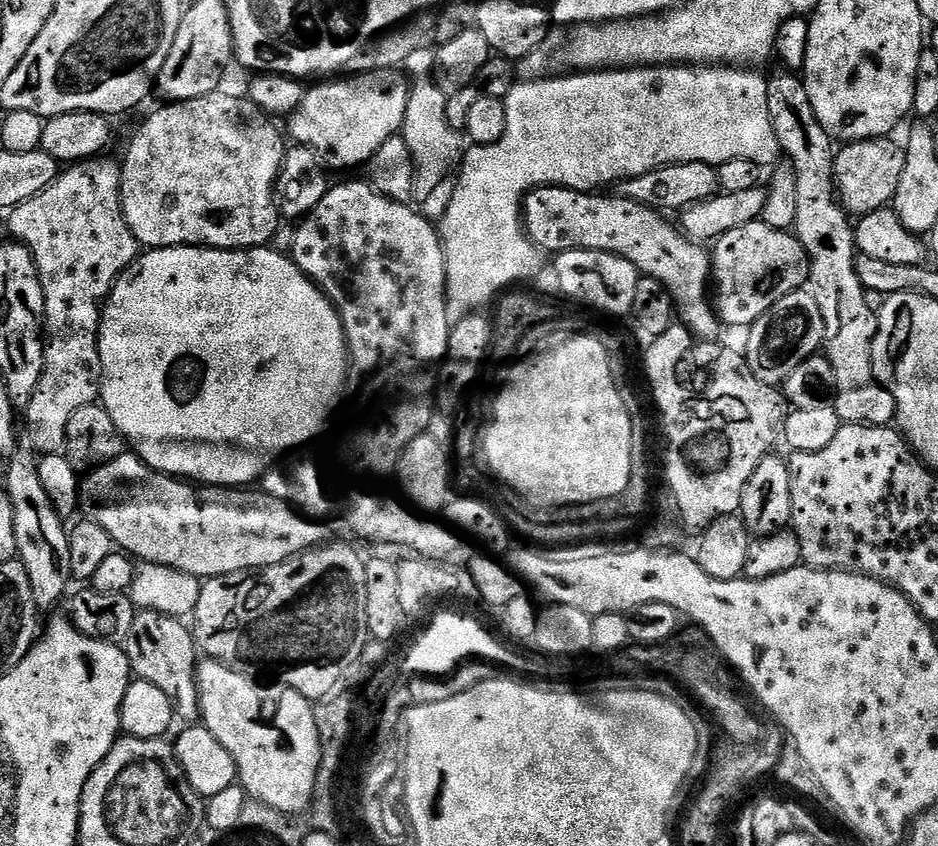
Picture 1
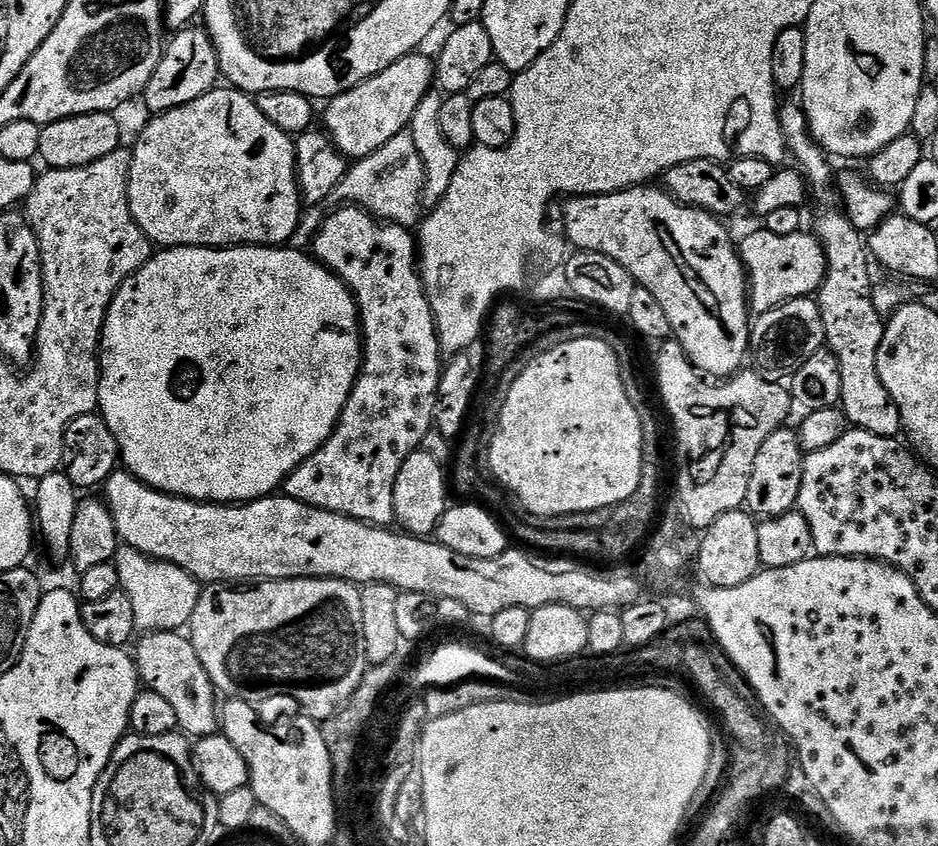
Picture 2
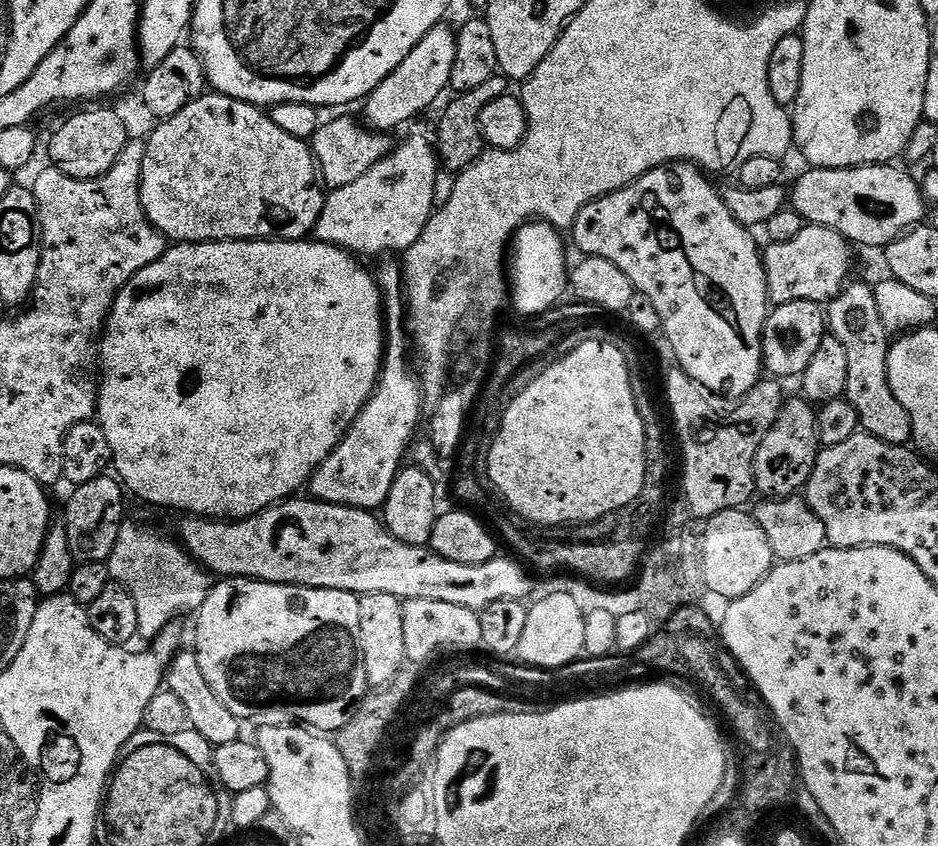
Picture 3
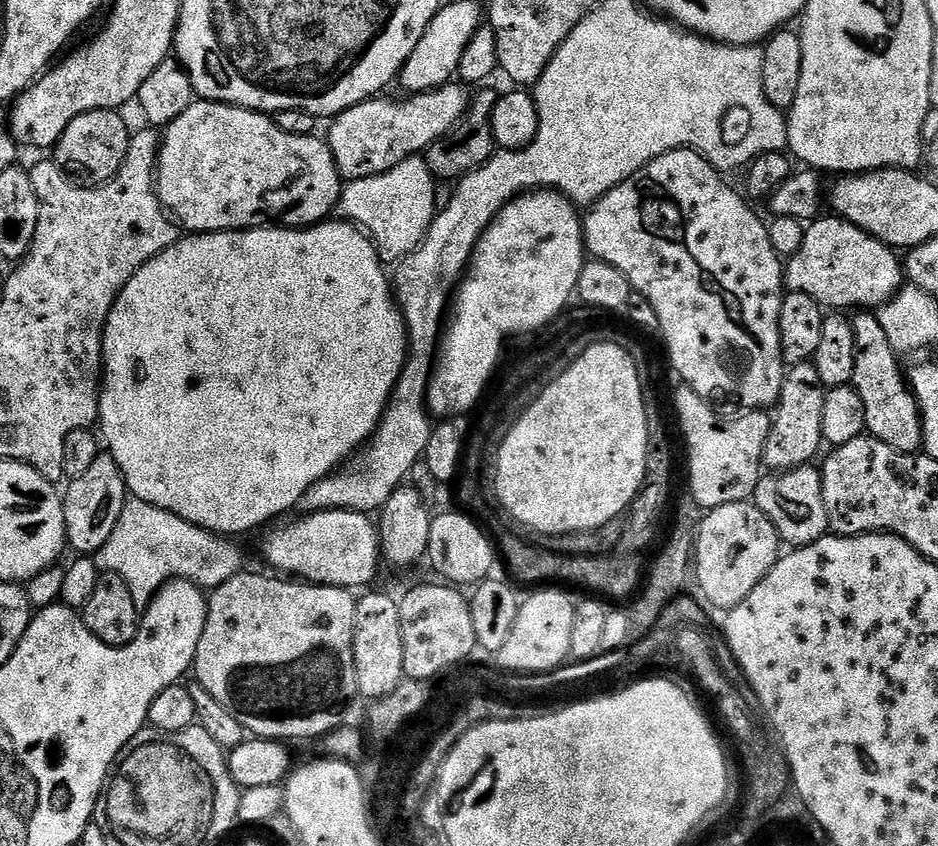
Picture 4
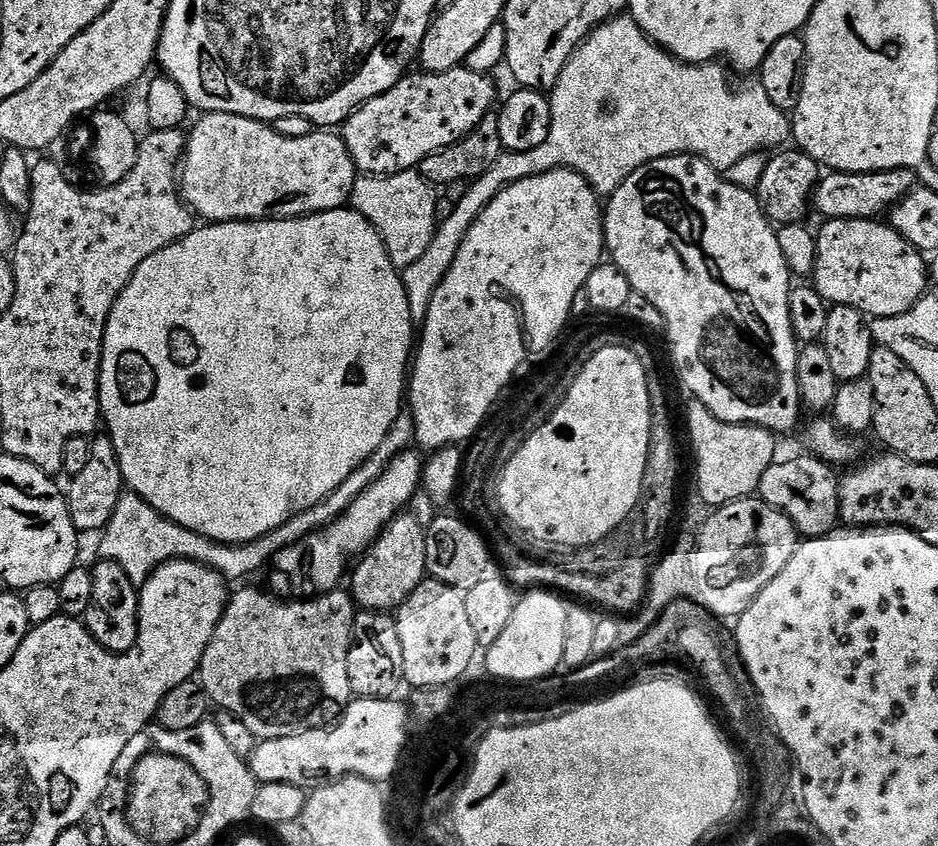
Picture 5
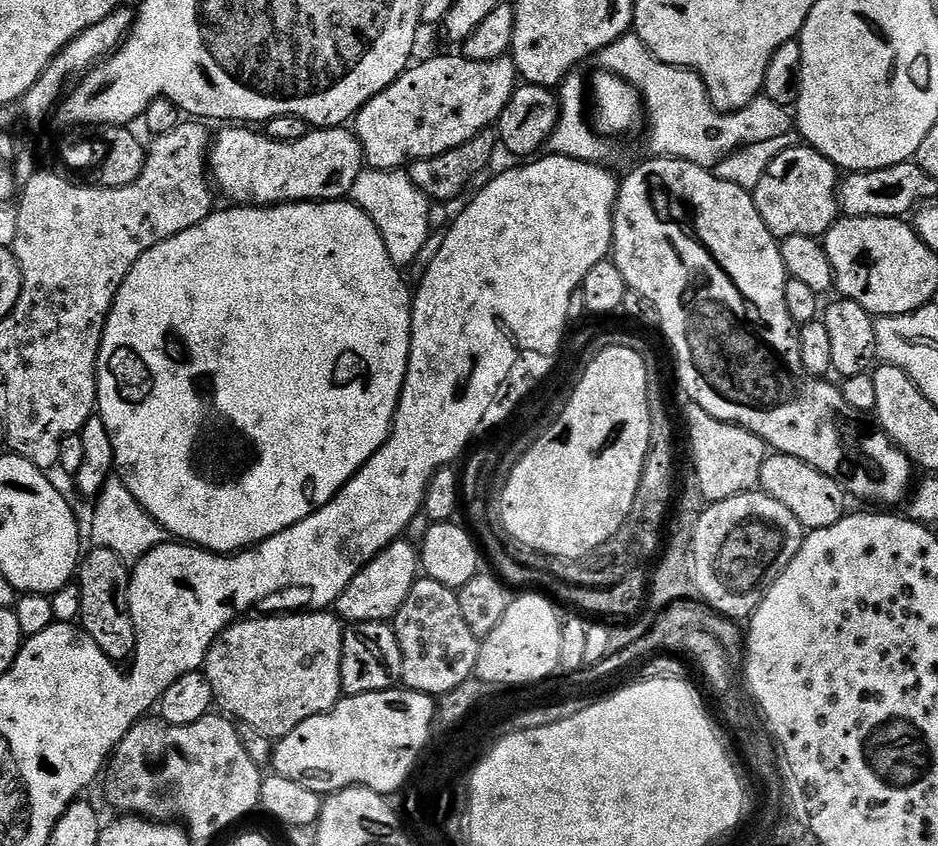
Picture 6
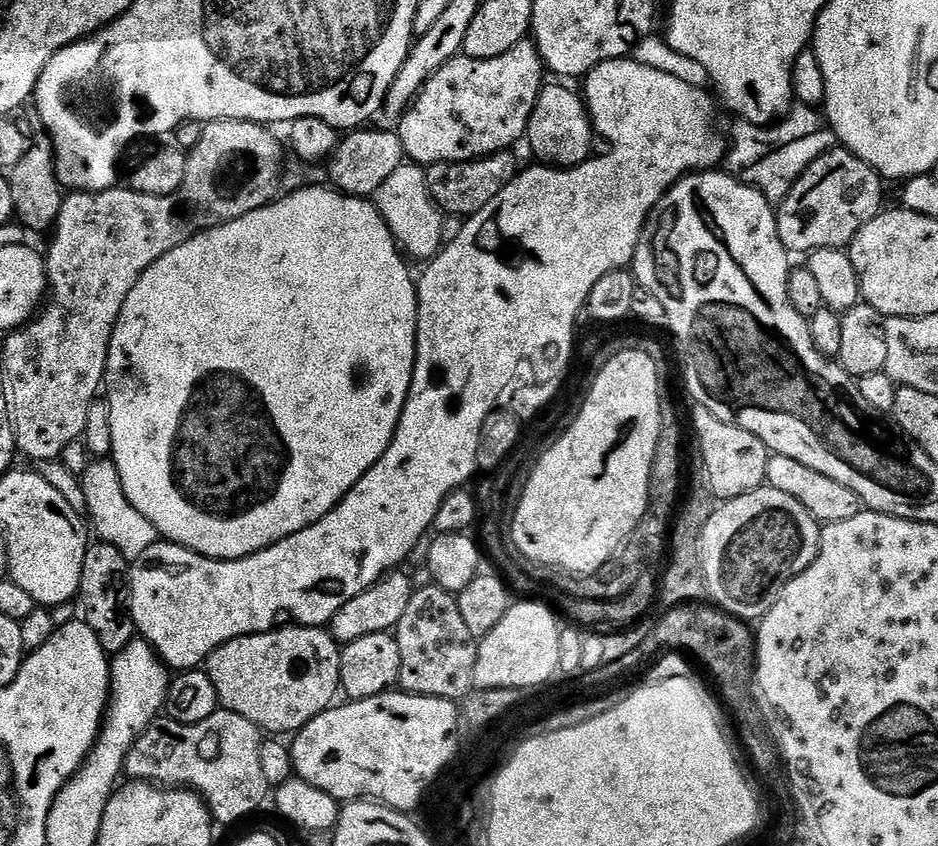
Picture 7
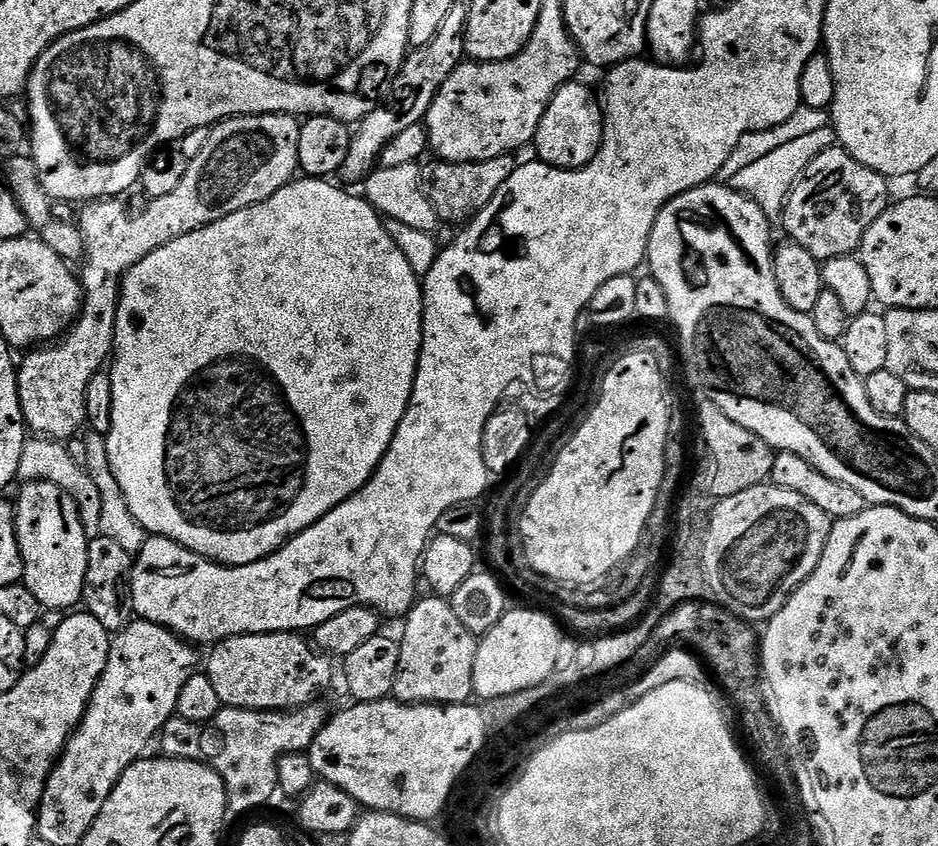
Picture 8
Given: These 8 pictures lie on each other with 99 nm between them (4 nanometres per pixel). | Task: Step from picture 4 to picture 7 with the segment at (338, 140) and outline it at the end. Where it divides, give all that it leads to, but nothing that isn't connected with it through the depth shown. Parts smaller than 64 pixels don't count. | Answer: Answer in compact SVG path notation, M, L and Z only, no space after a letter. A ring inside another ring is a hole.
M528 38L519 40L498 58L472 60L463 54L453 57L421 86L412 100L413 104L405 110L400 120L398 135L405 157L417 165L431 166L453 164L459 160L477 160L479 156L491 156L501 150L511 149L511 144L519 136L521 139L522 129L545 83L546 69L540 61L535 43Z

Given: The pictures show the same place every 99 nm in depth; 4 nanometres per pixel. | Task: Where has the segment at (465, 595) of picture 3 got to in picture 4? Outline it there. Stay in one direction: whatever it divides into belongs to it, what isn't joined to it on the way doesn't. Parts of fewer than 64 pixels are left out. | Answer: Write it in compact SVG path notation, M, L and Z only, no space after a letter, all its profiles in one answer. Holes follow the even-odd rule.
M330 510L316 512L314 515L301 517L298 524L288 526L281 523L281 528L273 527L264 540L264 556L268 564L280 574L297 572L301 581L309 584L326 584L330 588L363 589L376 576L382 565L380 537L375 523L372 524L363 512Z

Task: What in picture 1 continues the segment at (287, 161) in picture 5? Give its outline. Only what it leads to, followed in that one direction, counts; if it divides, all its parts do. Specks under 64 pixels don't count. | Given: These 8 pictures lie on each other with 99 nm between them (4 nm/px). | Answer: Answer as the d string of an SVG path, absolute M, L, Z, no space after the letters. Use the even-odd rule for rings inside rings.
M219 90L214 93L206 94L205 96L198 98L190 98L186 101L178 101L176 103L165 103L164 108L160 108L157 112L152 112L144 120L144 125L137 130L132 136L132 141L128 144L128 153L122 156L122 163L120 165L120 173L122 174L122 182L120 183L120 197L122 198L122 210L124 211L124 217L126 222L130 226L130 230L134 234L137 245L143 246L145 249L151 250L154 248L222 248L225 250L243 250L246 248L263 248L265 246L271 245L274 234L278 230L278 226L282 223L282 217L280 211L276 209L276 179L280 173L280 167L284 161L284 153L286 151L286 143L284 144L285 137L282 135L280 137L280 132L275 128L273 121L269 117L265 116L264 113L258 111L256 107L248 101L243 95L231 96L226 90Z

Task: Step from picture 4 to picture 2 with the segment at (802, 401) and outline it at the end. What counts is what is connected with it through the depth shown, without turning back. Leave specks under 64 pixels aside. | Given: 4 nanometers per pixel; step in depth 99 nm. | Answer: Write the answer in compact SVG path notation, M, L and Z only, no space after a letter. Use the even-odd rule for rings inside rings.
M785 426L770 434L770 438L762 442L762 450L758 450L758 458L754 458L746 508L757 521L776 518L793 511L798 505L806 453L800 444L799 435L790 429L791 427Z

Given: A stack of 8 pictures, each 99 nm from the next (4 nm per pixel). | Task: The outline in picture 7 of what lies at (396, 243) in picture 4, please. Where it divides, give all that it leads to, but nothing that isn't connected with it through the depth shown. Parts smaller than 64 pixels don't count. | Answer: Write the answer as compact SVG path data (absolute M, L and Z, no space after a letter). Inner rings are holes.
M401 166L398 170L394 170L394 174L390 174L390 178L386 178L376 188L374 203L380 211L380 217L392 231L397 245L409 257L417 256L418 259L424 260L423 262L428 262L440 251L442 241L445 239L445 217L429 198L428 189L424 186L424 172L419 167Z

